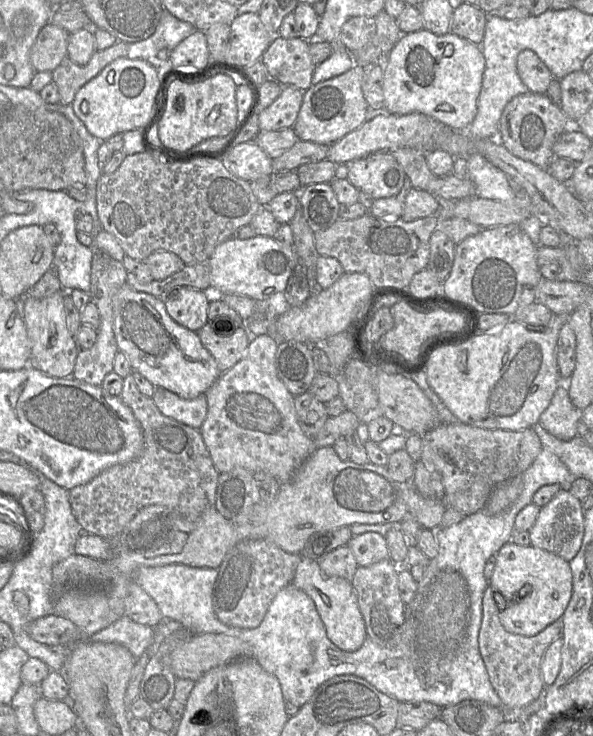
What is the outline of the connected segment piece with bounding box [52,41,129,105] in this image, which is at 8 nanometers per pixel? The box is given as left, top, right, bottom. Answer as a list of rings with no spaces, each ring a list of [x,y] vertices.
[[[118,41],[115,45],[92,55],[85,65],[78,65],[68,57],[52,71],[52,82],[58,88],[62,105],[72,104],[77,91],[96,77],[108,64],[117,58],[126,57],[129,44]]]

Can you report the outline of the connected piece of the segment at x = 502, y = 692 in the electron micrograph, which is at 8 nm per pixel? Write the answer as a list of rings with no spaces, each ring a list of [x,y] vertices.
[[[490,585],[484,592],[482,622],[478,636],[479,651],[488,672],[490,682],[502,700],[504,707],[507,710],[521,710],[536,700],[544,690],[545,685],[542,680],[541,662],[549,645],[562,636],[563,622],[560,618],[548,625],[537,635],[531,637],[510,633],[501,624],[499,617],[500,610],[496,604],[495,593],[496,591]]]

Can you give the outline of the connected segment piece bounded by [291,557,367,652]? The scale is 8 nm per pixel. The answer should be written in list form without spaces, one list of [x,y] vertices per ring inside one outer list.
[[[302,557],[291,583],[311,597],[333,644],[348,652],[356,651],[362,646],[367,632],[357,595],[350,581],[328,576],[321,571],[316,560]]]

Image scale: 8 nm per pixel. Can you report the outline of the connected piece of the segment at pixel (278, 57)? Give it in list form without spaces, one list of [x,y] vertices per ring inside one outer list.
[[[274,36],[261,58],[269,78],[282,86],[308,90],[317,66],[311,60],[309,45],[310,42],[301,37],[285,39]]]

